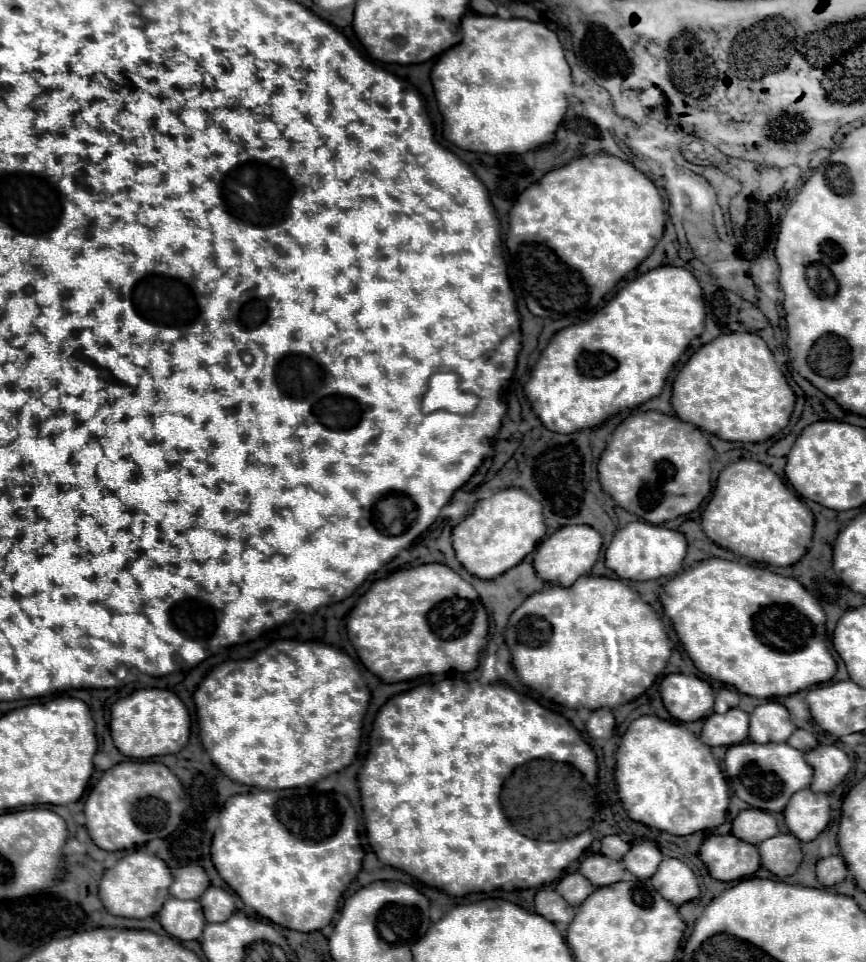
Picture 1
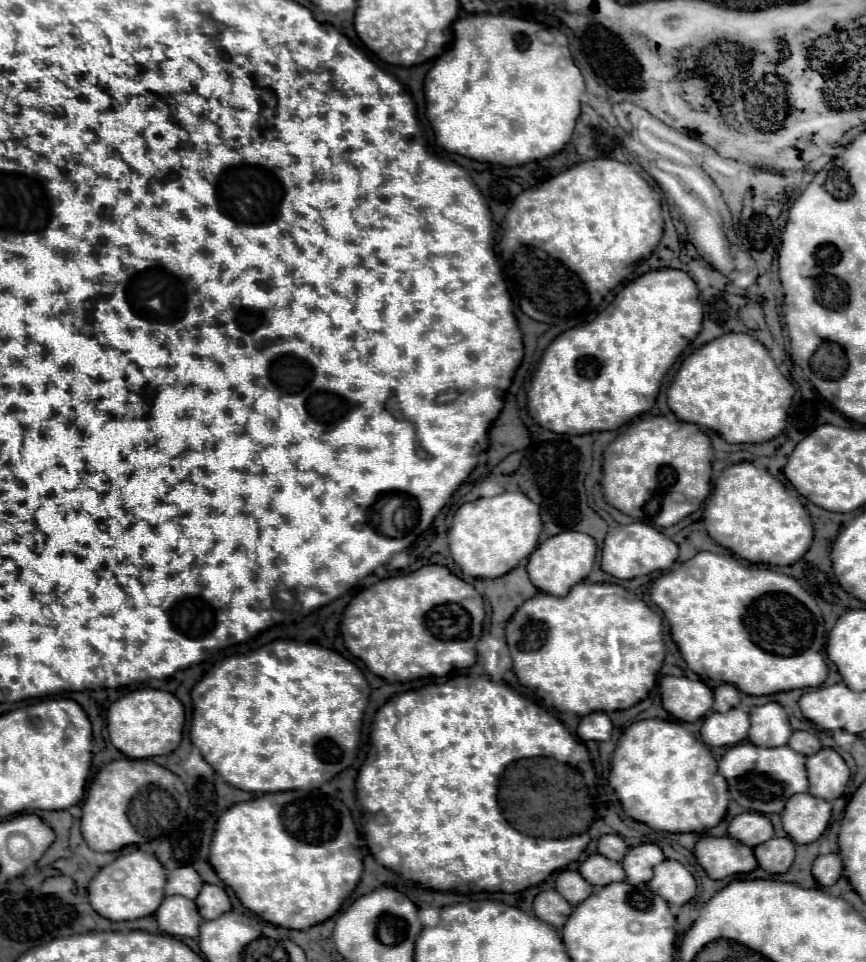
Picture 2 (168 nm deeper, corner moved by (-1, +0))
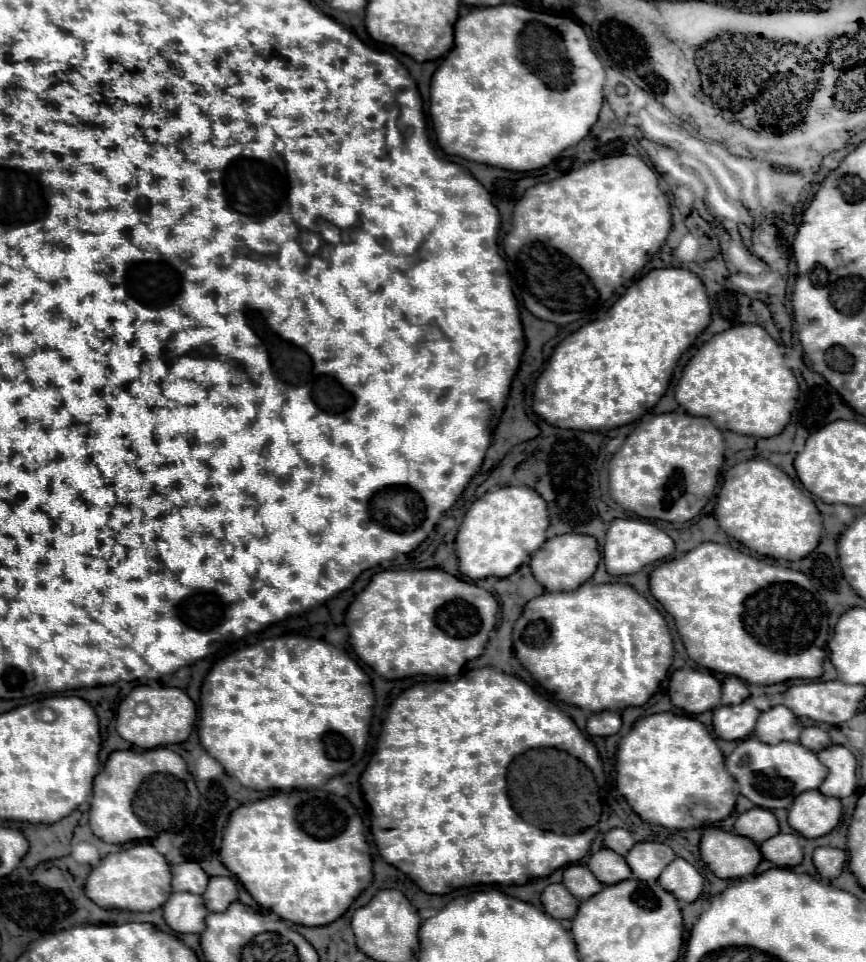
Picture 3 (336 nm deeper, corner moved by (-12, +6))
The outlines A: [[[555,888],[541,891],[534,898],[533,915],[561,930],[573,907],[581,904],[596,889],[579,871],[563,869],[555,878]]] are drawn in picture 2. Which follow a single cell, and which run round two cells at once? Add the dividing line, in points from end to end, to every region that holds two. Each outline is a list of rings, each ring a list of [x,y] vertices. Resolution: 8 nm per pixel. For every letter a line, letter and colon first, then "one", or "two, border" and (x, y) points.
A: two, border (554, 889), (564, 898), (573, 906)

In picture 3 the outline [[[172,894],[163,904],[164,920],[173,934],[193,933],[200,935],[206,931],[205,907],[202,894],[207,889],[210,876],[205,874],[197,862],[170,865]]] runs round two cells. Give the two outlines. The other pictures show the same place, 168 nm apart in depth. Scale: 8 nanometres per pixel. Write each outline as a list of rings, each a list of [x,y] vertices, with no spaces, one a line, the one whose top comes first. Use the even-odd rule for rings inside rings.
[[[185,862],[177,865],[170,865],[172,875],[172,891],[191,892],[202,895],[207,889],[210,876],[205,874],[201,865],[197,862]]]
[[[172,891],[163,904],[162,912],[173,934],[200,935],[206,931],[205,918],[208,915],[208,908],[205,907],[202,895]]]

